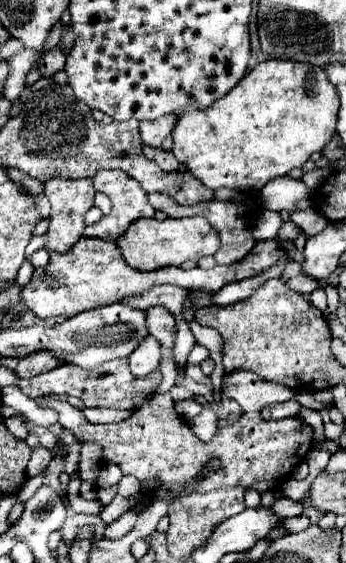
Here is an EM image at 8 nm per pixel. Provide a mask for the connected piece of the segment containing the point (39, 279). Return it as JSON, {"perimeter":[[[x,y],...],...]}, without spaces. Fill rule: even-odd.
{"perimeter":[[[81,238],[75,244],[75,250],[71,250],[71,254],[51,254],[49,266],[35,270],[33,280],[27,286],[23,286],[21,302],[25,304],[27,310],[31,310],[39,318],[53,318],[53,316],[67,318],[67,316],[75,316],[85,310],[91,310],[95,306],[115,304],[129,296],[139,296],[159,284],[177,284],[177,286],[187,286],[195,290],[217,292],[229,282],[253,278],[255,274],[269,270],[269,266],[273,266],[285,254],[287,252],[279,248],[277,240],[265,240],[265,242],[257,242],[257,246],[247,258],[231,266],[215,266],[213,270],[203,270],[199,266],[193,270],[167,266],[155,272],[141,272],[127,266],[127,262],[121,256],[121,250],[113,242],[99,240],[99,238]]]}

